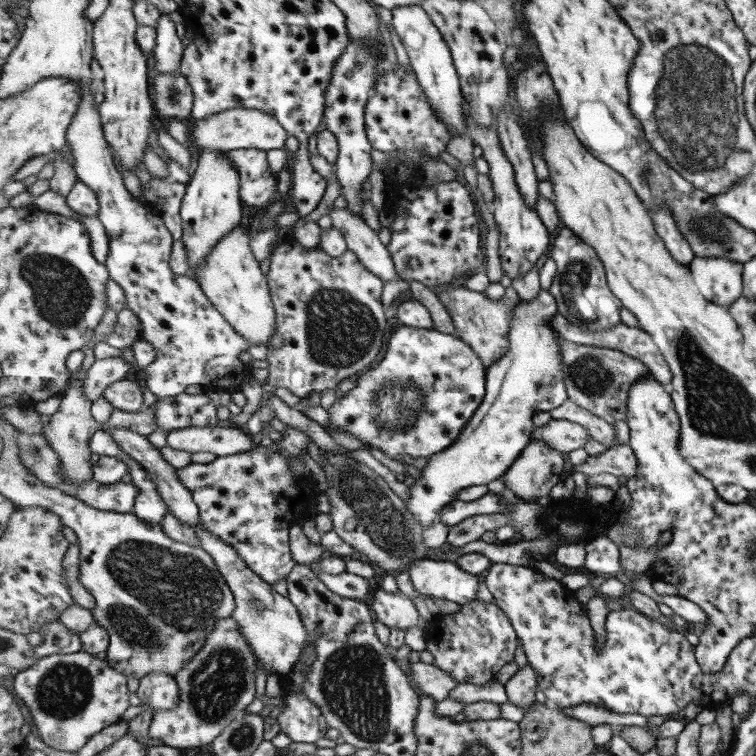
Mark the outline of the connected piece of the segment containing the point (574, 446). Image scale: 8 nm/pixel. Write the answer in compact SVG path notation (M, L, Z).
M552 418L545 426L535 428L532 441L542 440L555 450L568 454L585 447L589 437L589 431L582 424Z

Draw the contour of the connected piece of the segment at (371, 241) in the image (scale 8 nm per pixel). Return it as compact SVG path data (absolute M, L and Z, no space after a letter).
M330 206L329 215L334 226L345 235L348 248L358 254L367 270L379 275L385 282L402 279L387 243L381 240L378 232L361 215L353 214L347 206L341 209Z

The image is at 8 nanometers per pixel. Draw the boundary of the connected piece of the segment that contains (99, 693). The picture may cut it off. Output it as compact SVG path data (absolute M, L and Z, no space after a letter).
M81 651L47 656L28 670L17 673L13 685L16 696L22 699L32 715L40 740L45 745L61 750L61 752L79 752L81 748L87 746L87 742L95 734L121 721L121 716L129 710L131 694L127 688L129 682L125 677L108 662L100 660L96 654Z

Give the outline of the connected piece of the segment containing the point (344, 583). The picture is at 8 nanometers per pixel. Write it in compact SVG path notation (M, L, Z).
M318 563L311 566L320 576L322 582L335 594L342 595L343 598L353 601L367 601L372 596L369 579L363 576L351 572L345 572L344 575L329 575L319 570Z

